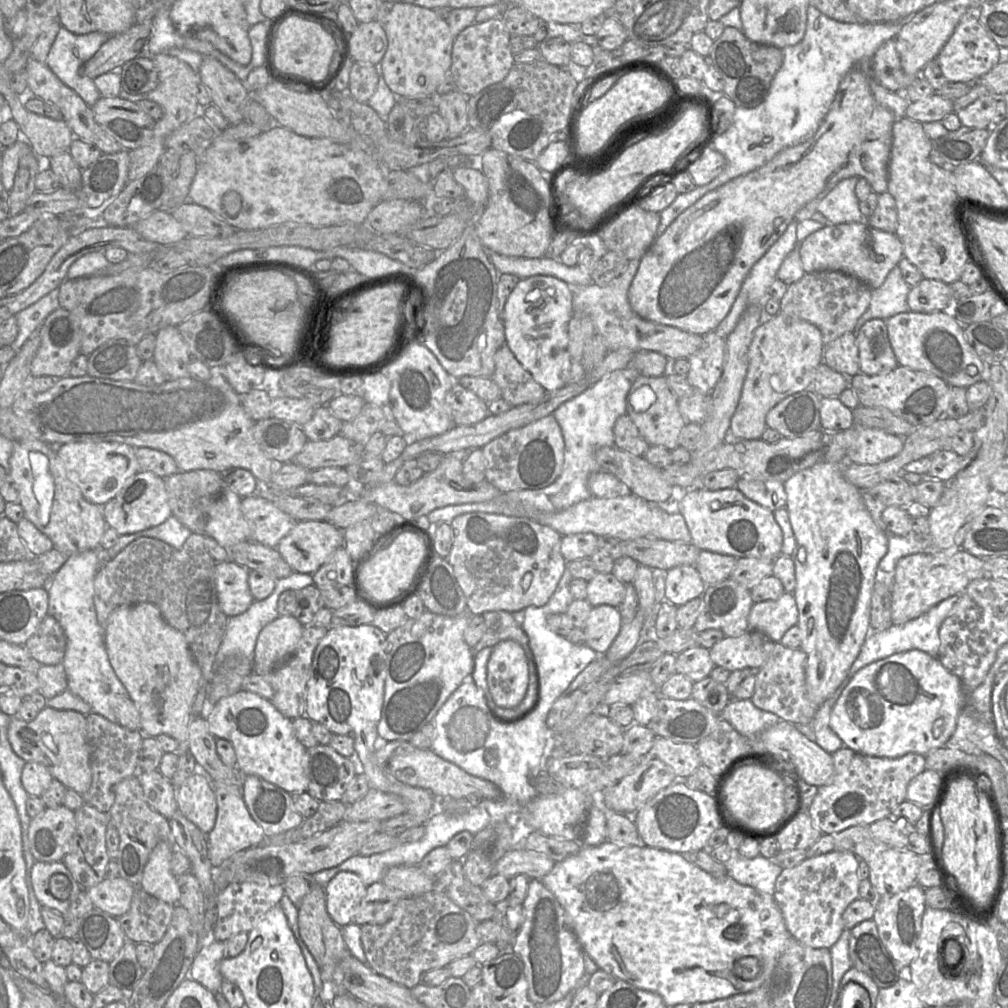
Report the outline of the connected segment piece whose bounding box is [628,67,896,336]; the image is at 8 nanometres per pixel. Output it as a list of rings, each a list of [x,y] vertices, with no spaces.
[[[859,67],[852,68],[842,78],[826,117],[822,121],[817,132],[811,138],[798,145],[783,149],[760,168],[734,178],[719,188],[705,194],[695,204],[679,215],[666,231],[655,239],[654,243],[640,259],[638,270],[628,290],[628,299],[632,309],[643,319],[677,327],[690,333],[703,336],[708,332],[714,331],[731,310],[739,294],[742,283],[753,265],[759,261],[769,248],[781,237],[788,225],[795,220],[795,214],[809,201],[816,198],[822,192],[830,192],[840,181],[850,177],[865,178],[869,182],[872,192],[875,192],[877,195],[887,191],[892,127],[895,121],[896,119],[893,113],[880,105],[873,97],[867,75],[862,72]]]

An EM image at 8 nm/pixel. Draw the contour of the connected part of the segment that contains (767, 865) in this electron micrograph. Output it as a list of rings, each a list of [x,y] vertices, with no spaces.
[[[761,855],[753,859],[732,856],[726,863],[727,874],[738,884],[774,895],[776,879],[782,868]]]

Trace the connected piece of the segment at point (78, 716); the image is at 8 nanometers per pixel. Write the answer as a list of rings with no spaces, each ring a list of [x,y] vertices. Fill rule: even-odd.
[[[46,706],[37,717],[26,722],[12,717],[8,727],[8,740],[13,751],[25,762],[46,766],[54,779],[67,789],[84,794],[91,786],[90,746],[87,738],[87,716],[76,711],[57,710]]]

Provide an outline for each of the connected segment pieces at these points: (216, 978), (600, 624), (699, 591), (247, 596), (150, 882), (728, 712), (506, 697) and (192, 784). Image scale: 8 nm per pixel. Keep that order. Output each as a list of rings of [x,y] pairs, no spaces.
[[[217,940],[202,947],[190,967],[188,978],[200,983],[213,994],[221,993],[224,978],[220,972],[220,964],[226,958],[226,948],[227,941]]]
[[[606,604],[594,606],[584,628],[585,645],[599,655],[604,655],[619,634],[622,625],[622,617],[617,607]]]
[[[679,565],[667,570],[665,585],[665,600],[677,607],[701,597],[707,587],[694,565]]]
[[[232,560],[215,565],[215,582],[222,611],[230,618],[244,613],[255,601],[248,583],[249,570]]]
[[[161,841],[154,847],[144,867],[139,887],[157,899],[176,906],[180,899],[180,890],[177,878],[171,871],[173,851],[171,841]]]
[[[732,698],[720,713],[720,718],[746,737],[756,737],[783,720],[776,714],[757,708],[750,699]]]
[[[514,640],[498,643],[487,667],[487,682],[494,702],[502,711],[517,709],[529,685],[528,659]]]
[[[205,771],[194,773],[176,788],[178,811],[206,835],[214,828],[217,817],[216,795]]]

